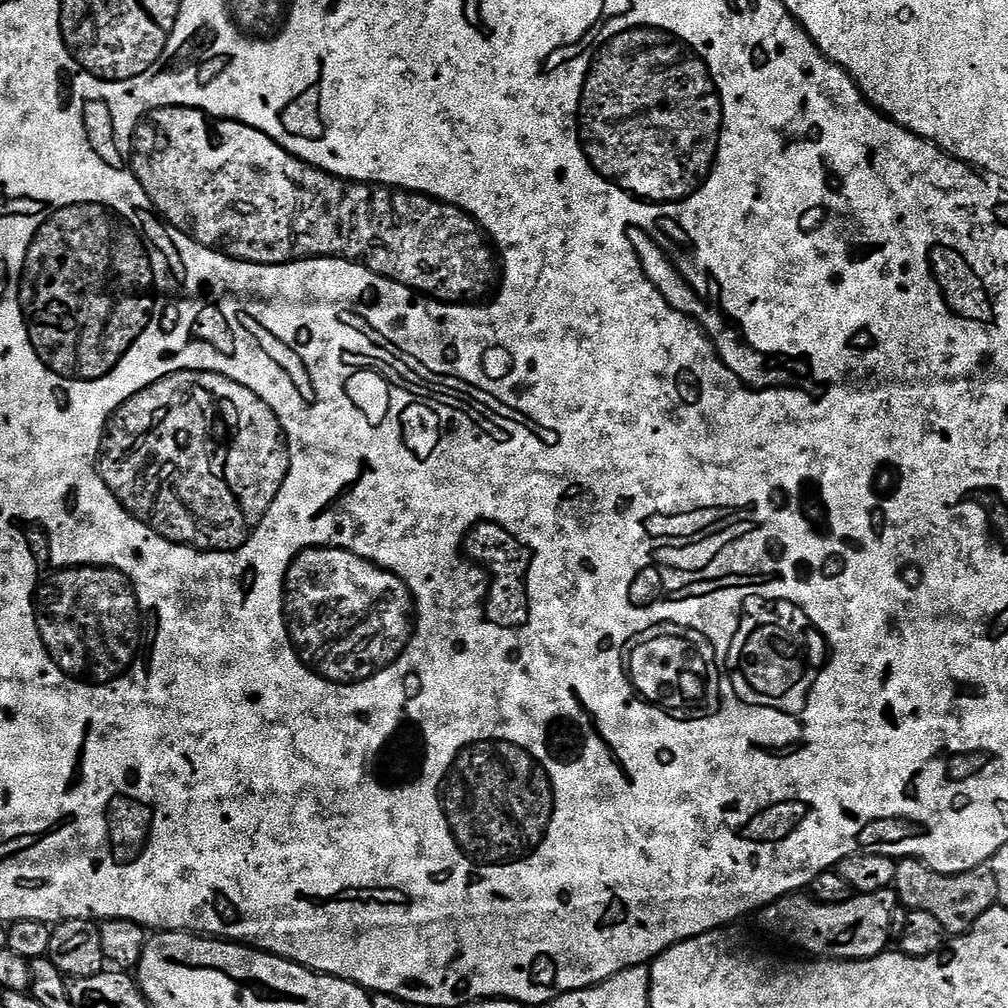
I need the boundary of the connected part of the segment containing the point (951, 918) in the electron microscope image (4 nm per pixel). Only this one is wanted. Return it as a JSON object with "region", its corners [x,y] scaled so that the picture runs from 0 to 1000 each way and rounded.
{"region":[[[893,851],[889,853],[887,867],[887,884],[889,892],[896,900],[915,907],[923,907],[941,930],[947,931],[956,925],[961,925],[978,907],[978,903],[989,900],[990,871],[983,859],[958,863],[950,867],[935,867],[918,859],[913,853]]]}

